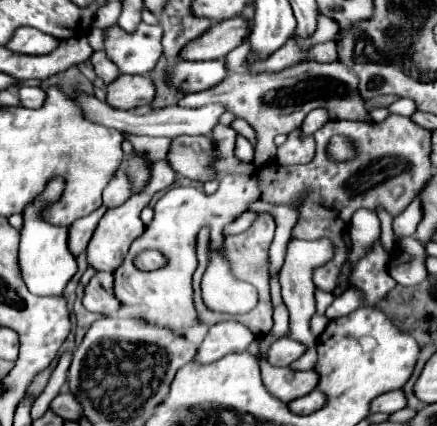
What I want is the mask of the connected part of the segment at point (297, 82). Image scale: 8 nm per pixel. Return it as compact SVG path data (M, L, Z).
M303 62L297 66L291 66L287 70L281 72L243 72L239 74L229 74L229 78L225 78L225 82L219 82L217 86L209 88L209 90L201 90L201 92L191 92L185 94L179 100L179 106L185 108L201 108L205 104L213 104L213 102L225 102L225 106L229 106L229 112L245 118L257 132L257 148L255 148L255 164L263 166L273 162L275 158L275 142L273 138L277 134L289 134L293 130L297 130L303 122L303 118L315 110L315 108L325 108L329 112L331 120L357 120L357 122L373 122L367 108L365 108L365 100L359 94L359 78L353 70L349 70L343 62L329 62L329 64L321 64L321 62Z

